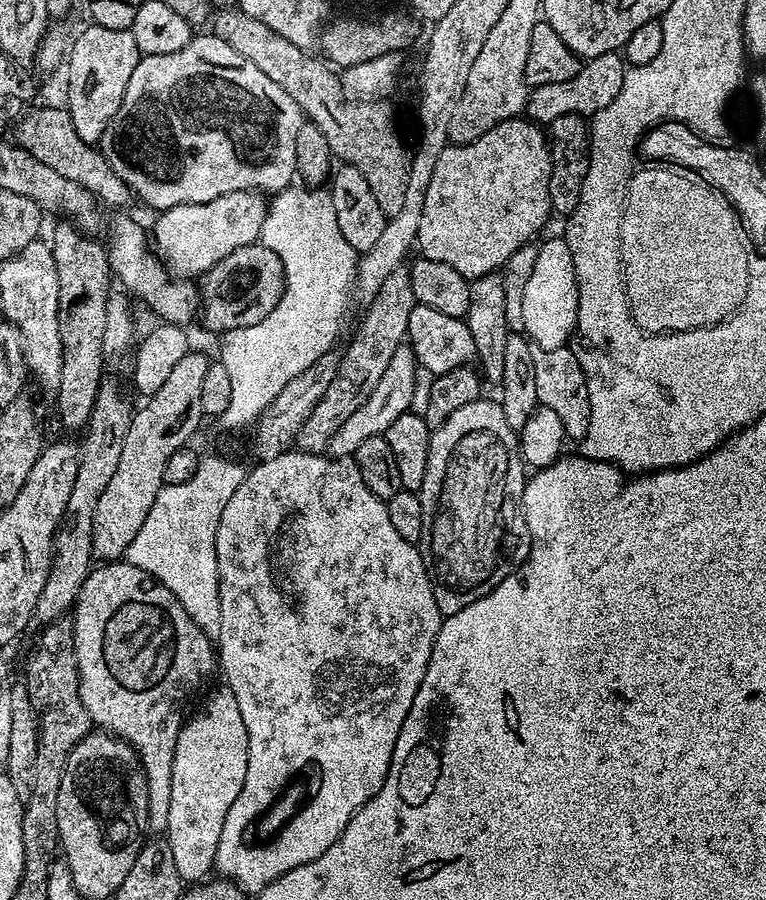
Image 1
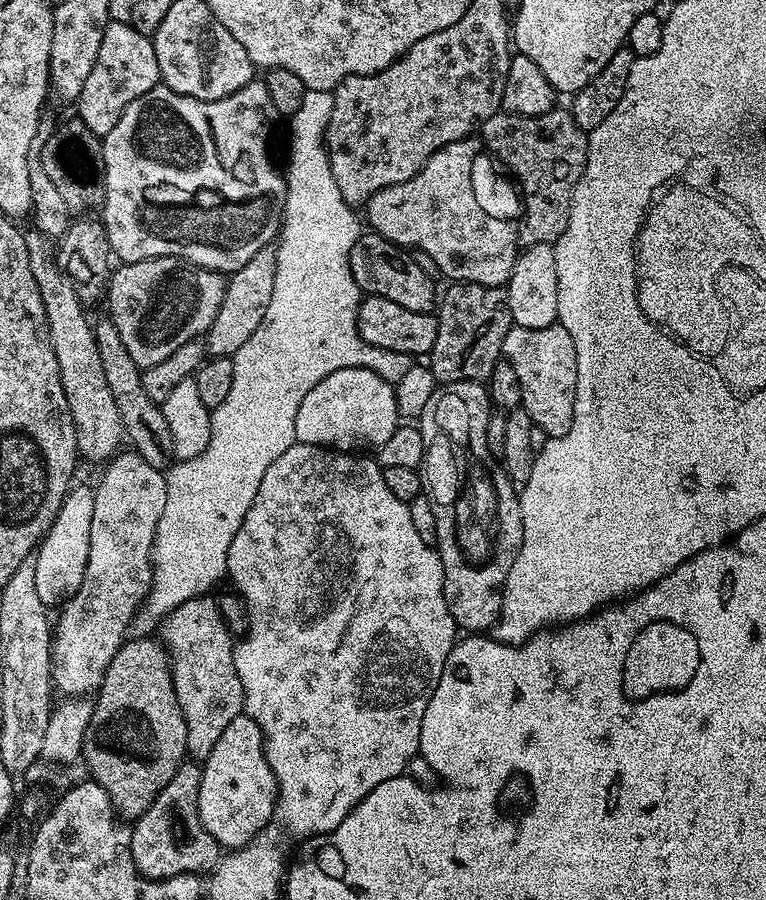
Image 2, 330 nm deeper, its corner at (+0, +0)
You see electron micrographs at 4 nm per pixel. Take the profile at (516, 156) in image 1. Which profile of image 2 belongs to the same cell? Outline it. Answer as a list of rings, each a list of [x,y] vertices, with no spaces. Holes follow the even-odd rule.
[[[479,139],[450,142],[450,146],[436,151],[418,170],[418,174],[414,174],[414,178],[386,186],[368,200],[367,227],[377,232],[383,240],[405,250],[424,250],[438,262],[442,276],[449,281],[495,288],[507,285],[518,255],[516,232],[518,236],[522,197],[517,185],[511,179],[503,180],[499,171],[497,161]]]

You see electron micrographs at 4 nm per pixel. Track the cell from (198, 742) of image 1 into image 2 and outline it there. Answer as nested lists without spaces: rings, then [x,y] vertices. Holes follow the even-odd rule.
[[[241,714],[222,730],[214,750],[202,762],[200,785],[198,786],[198,814],[202,826],[220,843],[221,849],[235,850],[246,846],[272,821],[272,812],[276,808],[276,779],[270,770],[270,762],[264,753],[264,735],[248,716]]]

